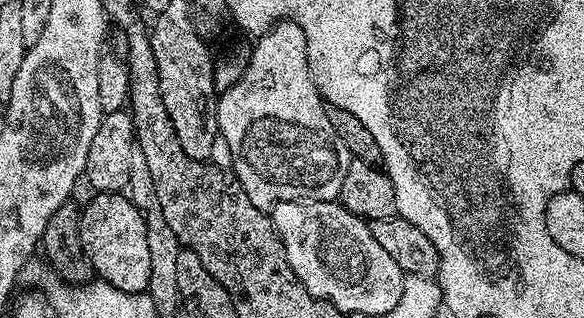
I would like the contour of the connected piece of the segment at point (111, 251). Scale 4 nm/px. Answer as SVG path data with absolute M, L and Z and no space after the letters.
M95 193L94 199L87 206L81 207L80 216L80 244L82 253L90 261L90 269L101 281L107 282L112 288L118 288L120 292L140 294L149 291L150 277L152 276L152 255L148 252L148 232L144 224L144 216L136 208L136 204L130 202L125 193L100 194Z

